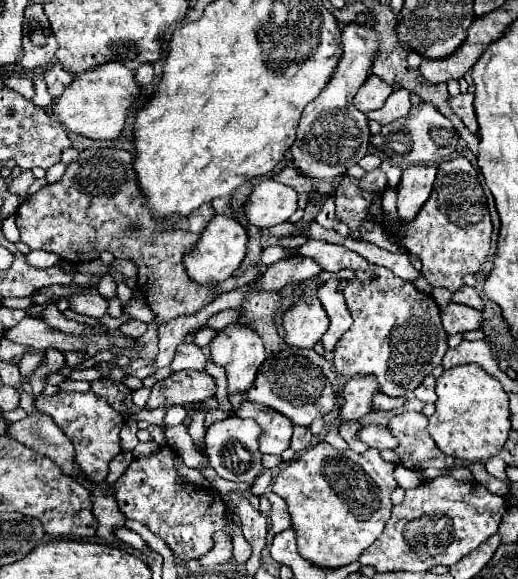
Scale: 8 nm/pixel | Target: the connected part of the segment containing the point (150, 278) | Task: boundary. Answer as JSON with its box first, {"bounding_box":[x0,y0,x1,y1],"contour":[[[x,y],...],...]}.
{"bounding_box":[16,148,216,360],"contour":[[[86,148],[68,164],[66,174],[58,182],[46,184],[20,204],[16,226],[22,242],[32,250],[54,252],[70,264],[96,260],[104,250],[112,252],[118,260],[134,260],[138,266],[138,288],[144,292],[146,304],[158,322],[152,320],[148,324],[146,334],[136,340],[132,352],[112,352],[130,360],[154,360],[158,356],[158,326],[178,316],[196,314],[216,298],[214,284],[196,286],[182,266],[182,256],[192,250],[206,222],[214,216],[214,206],[206,204],[194,210],[194,214],[178,218],[178,222],[162,222],[162,230],[158,230],[158,222],[142,210],[142,190],[138,190],[138,176],[134,174],[134,154],[122,148]]]}

